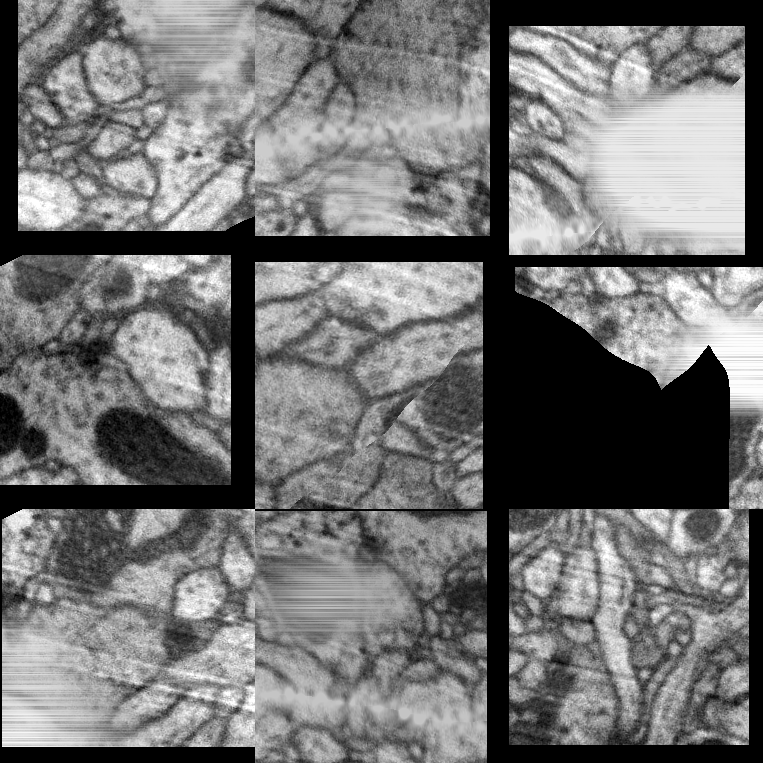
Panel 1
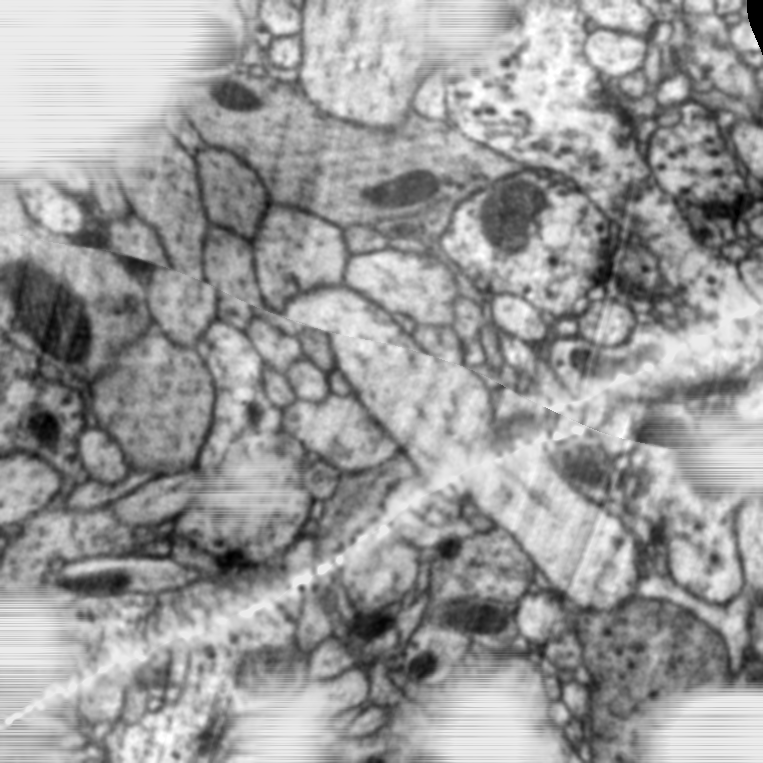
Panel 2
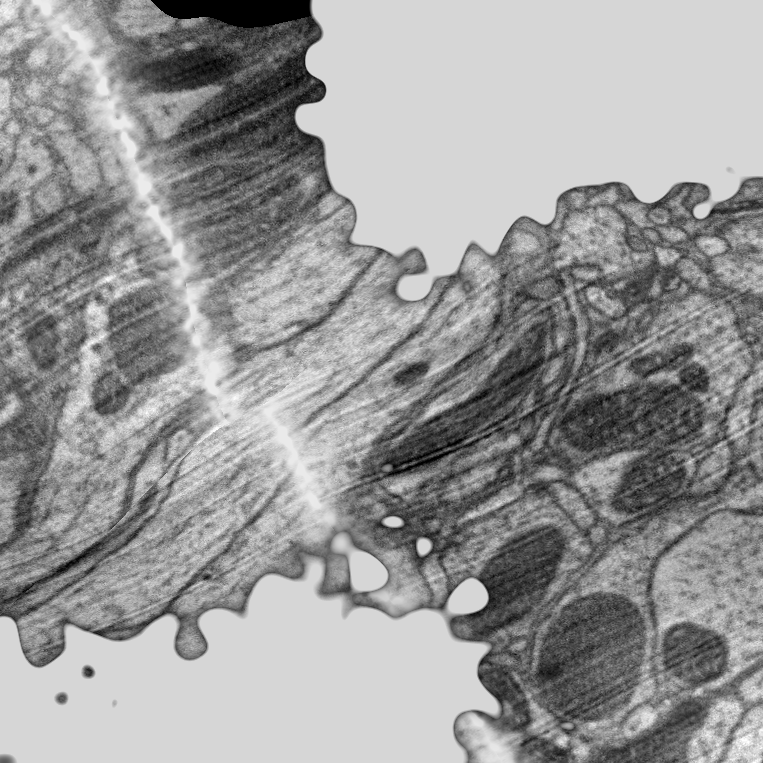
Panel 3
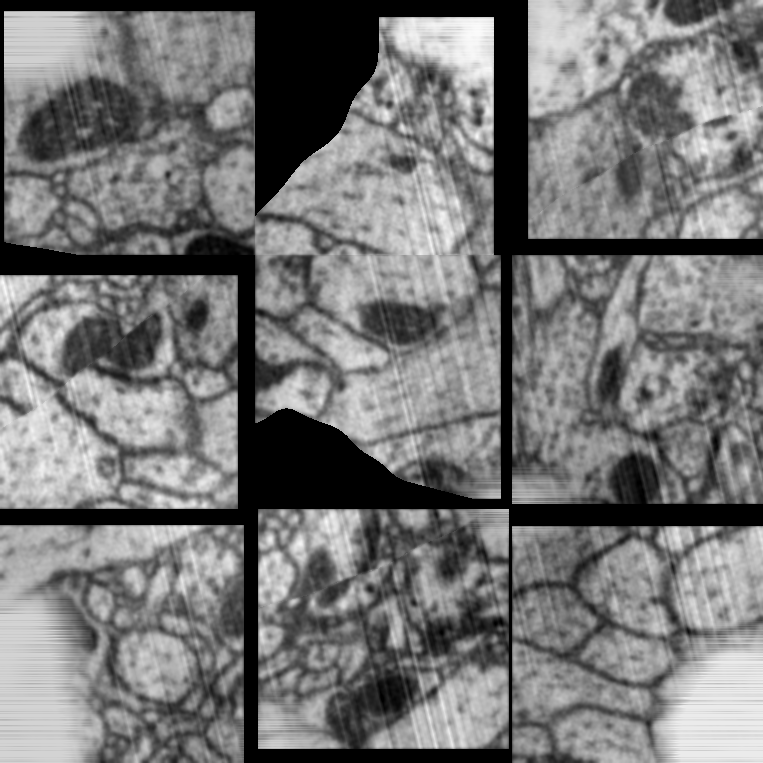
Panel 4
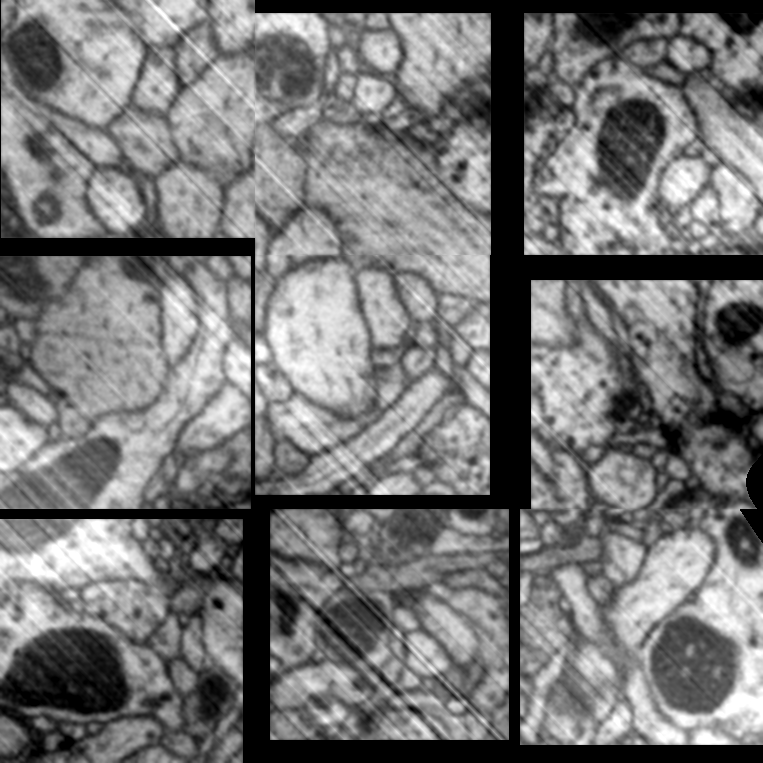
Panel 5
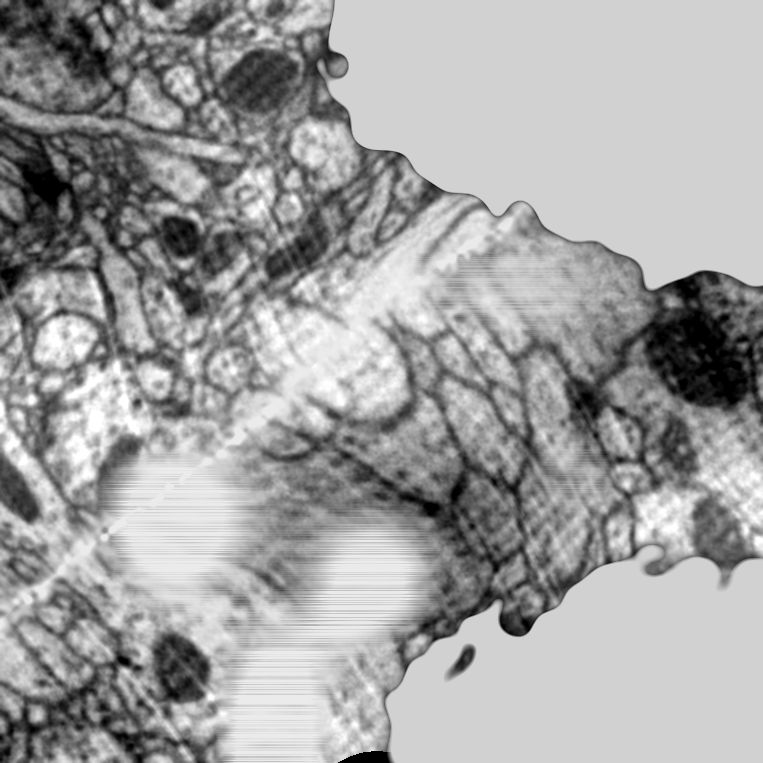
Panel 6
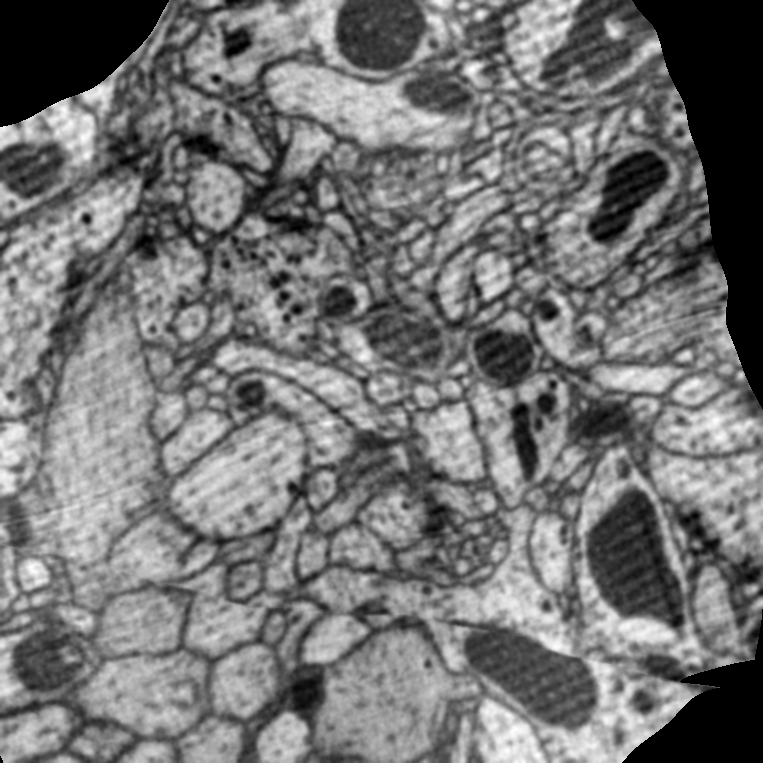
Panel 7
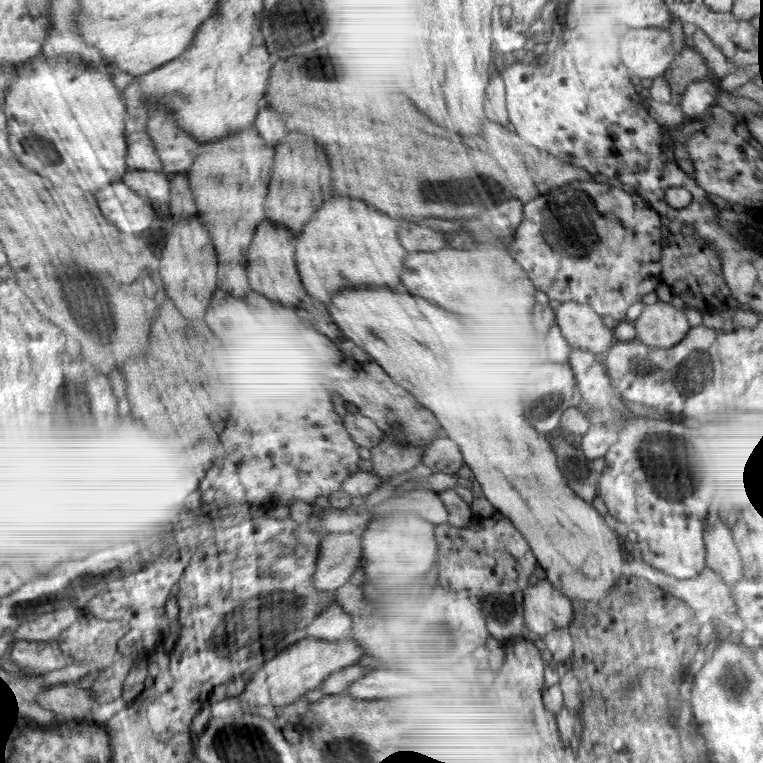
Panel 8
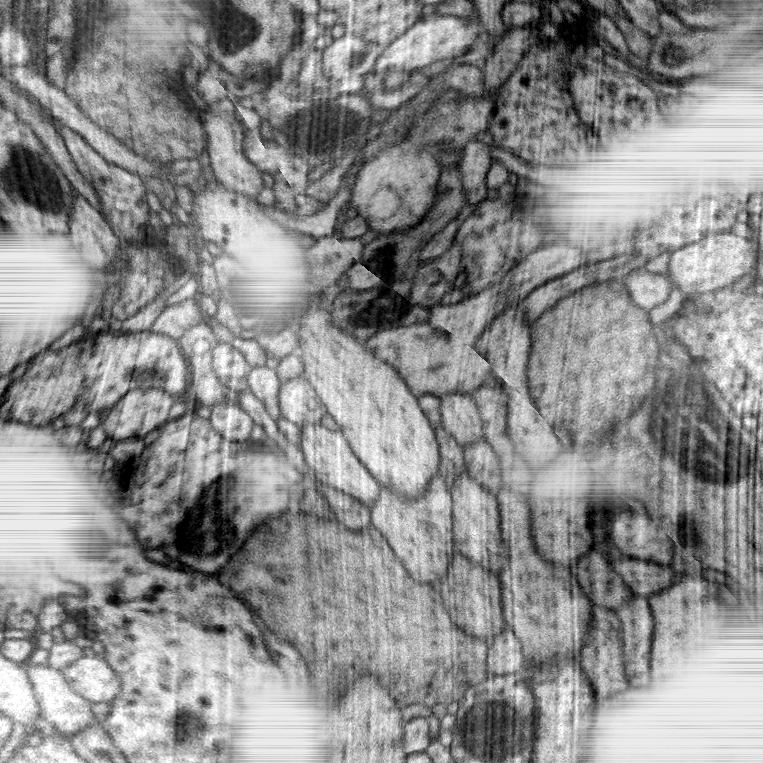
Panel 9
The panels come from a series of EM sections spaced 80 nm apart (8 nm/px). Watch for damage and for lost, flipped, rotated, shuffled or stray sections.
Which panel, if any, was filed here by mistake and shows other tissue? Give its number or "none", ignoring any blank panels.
3

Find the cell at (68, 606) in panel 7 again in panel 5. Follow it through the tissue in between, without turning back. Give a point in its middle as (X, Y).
(293, 124)

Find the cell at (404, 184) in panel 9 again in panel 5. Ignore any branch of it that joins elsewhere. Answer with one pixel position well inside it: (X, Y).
(304, 529)

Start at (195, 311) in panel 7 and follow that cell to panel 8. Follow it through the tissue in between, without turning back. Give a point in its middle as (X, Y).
(582, 327)

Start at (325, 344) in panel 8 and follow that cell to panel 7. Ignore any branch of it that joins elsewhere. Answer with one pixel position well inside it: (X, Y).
(313, 554)

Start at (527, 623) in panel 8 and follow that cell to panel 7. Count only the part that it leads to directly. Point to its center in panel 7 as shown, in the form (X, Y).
(494, 276)

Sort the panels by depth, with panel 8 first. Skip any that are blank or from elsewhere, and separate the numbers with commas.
8, 2, 4, 9, 6, 1, 5, 7

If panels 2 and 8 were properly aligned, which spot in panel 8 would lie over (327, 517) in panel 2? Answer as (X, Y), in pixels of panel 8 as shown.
(374, 462)

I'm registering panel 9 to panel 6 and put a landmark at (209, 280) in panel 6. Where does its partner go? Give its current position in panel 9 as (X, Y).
(276, 333)

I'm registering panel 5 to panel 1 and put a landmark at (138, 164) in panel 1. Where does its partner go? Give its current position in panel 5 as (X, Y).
(717, 507)

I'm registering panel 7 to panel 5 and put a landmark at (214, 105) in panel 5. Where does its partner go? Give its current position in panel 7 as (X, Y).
(151, 700)

